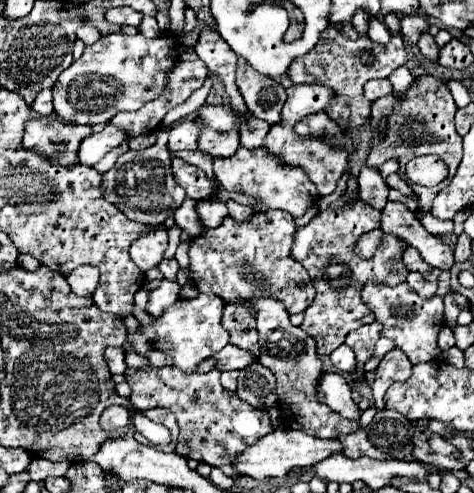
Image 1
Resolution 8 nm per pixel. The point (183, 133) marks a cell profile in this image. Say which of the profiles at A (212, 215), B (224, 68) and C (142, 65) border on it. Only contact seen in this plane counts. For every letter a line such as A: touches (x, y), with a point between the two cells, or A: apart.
A: apart
B: apart
C: apart

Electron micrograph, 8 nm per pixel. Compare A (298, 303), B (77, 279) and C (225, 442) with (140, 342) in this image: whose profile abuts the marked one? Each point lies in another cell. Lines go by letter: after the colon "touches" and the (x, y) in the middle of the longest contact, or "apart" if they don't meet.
A: touches (214, 294)
B: apart
C: touches (172, 366)

